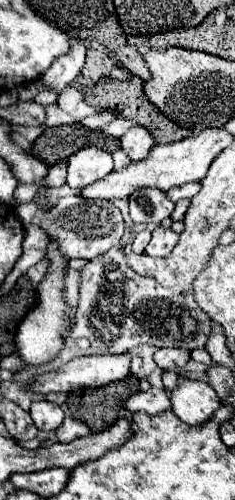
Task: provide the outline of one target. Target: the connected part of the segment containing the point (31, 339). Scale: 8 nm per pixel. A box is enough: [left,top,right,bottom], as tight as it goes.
[18,241,66,365]

